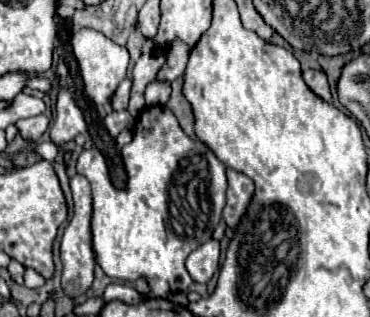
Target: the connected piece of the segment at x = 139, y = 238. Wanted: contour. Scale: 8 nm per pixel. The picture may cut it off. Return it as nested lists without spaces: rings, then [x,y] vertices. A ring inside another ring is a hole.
[[[150,106],[138,114],[134,124],[134,138],[122,148],[122,160],[126,166],[126,188],[118,190],[112,186],[108,176],[108,166],[98,149],[85,149],[78,156],[78,174],[86,176],[92,186],[94,214],[92,214],[92,246],[96,262],[110,278],[138,280],[146,278],[150,298],[168,298],[174,292],[186,292],[192,278],[184,266],[190,252],[212,238],[212,220],[216,224],[222,220],[224,194],[226,194],[226,174],[224,164],[214,156],[214,152],[204,144],[192,140],[178,124],[174,112],[166,106]]]

